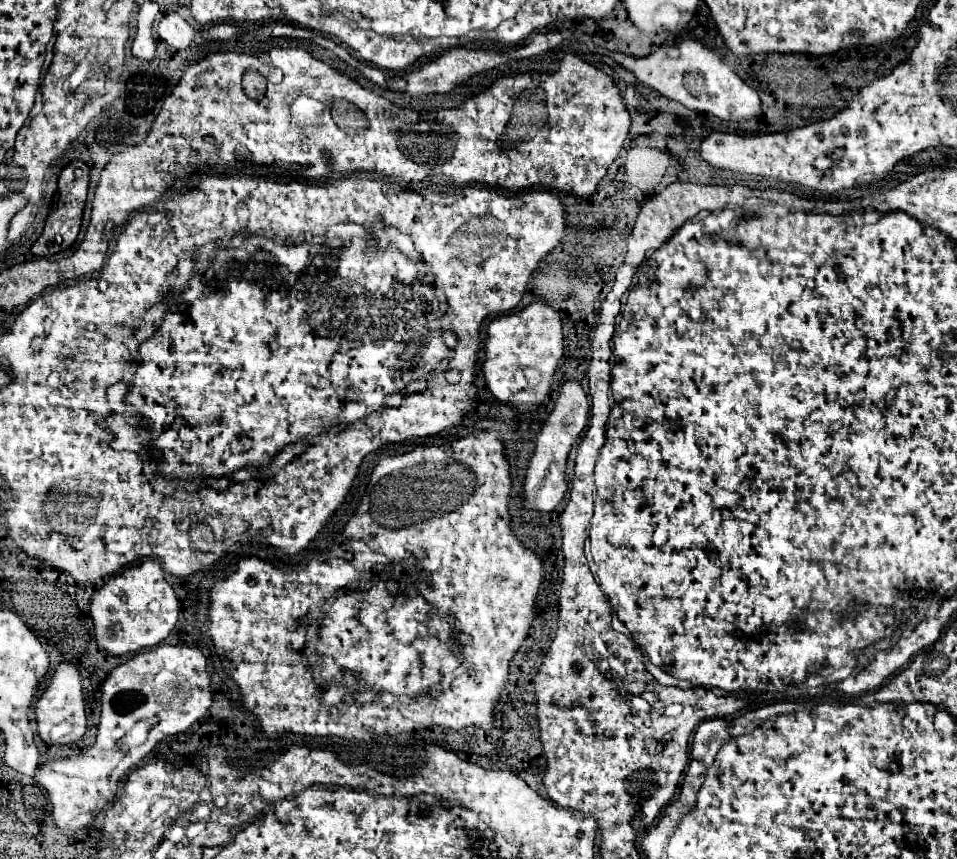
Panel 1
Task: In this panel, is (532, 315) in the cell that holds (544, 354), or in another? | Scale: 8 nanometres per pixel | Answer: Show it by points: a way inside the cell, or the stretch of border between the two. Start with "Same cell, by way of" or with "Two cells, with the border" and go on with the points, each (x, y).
Same cell, by way of (537, 325)

